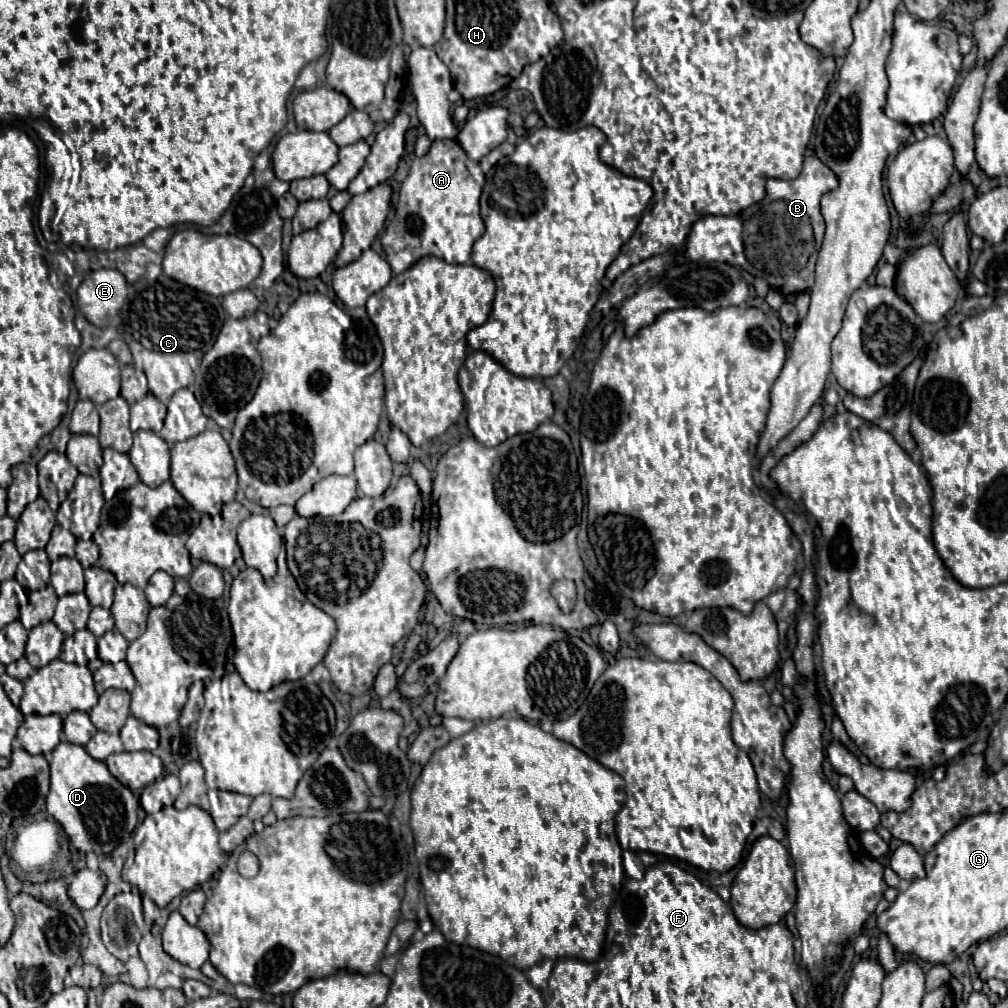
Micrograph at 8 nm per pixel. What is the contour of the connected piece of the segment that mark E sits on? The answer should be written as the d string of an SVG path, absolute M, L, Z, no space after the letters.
M97 269L77 289L79 311L97 327L107 327L123 307L125 299L127 281L117 269Z

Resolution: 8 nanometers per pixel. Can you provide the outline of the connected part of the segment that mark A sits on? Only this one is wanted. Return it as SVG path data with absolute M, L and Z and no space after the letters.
M437 139L431 143L429 151L423 157L417 157L409 169L407 179L401 185L399 201L395 205L395 217L387 225L381 245L387 257L387 263L391 265L393 273L401 273L415 265L425 255L435 255L439 259L445 259L447 263L469 263L471 259L471 247L473 243L483 235L485 225L480 215L480 197L485 184L485 174L481 168L480 173L469 171L471 159L465 155L457 139Z

